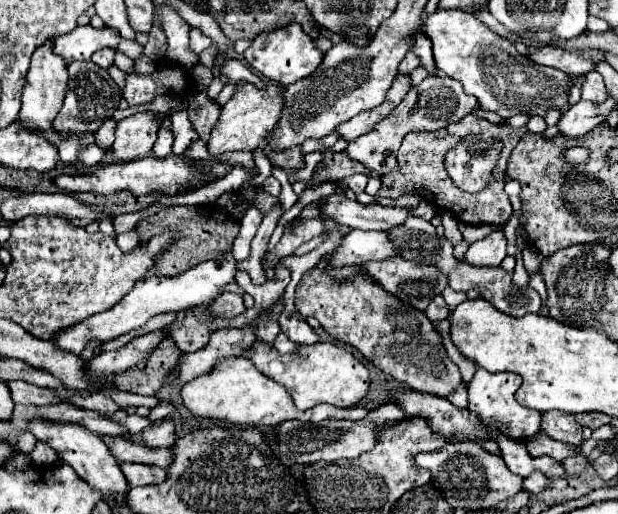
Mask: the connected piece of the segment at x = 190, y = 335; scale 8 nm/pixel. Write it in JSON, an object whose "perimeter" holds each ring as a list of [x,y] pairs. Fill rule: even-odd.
{"perimeter":[[[186,313],[182,324],[172,324],[168,336],[174,338],[176,346],[182,352],[196,352],[206,346],[210,337],[210,329],[206,323],[199,322],[192,313]]]}

